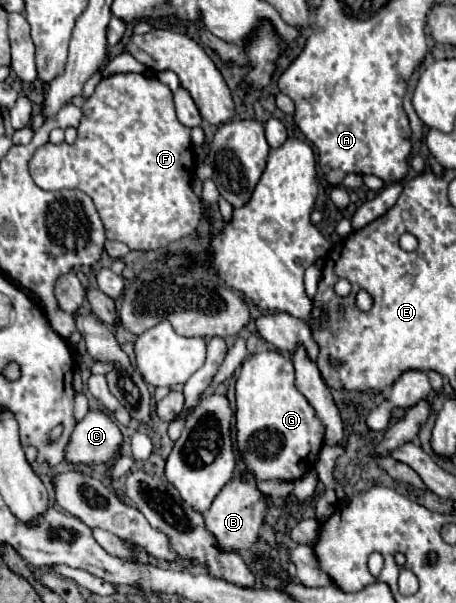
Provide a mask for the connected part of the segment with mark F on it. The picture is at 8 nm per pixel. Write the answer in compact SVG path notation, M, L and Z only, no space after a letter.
M116 73L100 79L92 97L82 105L82 111L84 117L74 145L46 143L36 149L34 159L30 161L34 183L48 191L80 189L90 195L104 223L106 237L122 241L130 249L164 249L168 243L194 233L202 219L200 199L190 187L194 151L190 129L176 117L170 87L160 83L156 77L144 77L142 73Z

